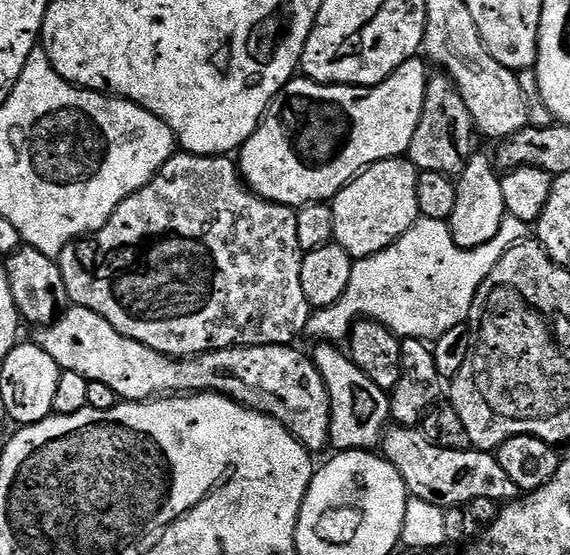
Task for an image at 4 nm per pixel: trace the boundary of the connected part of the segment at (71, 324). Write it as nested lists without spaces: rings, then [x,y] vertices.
[[[81,305],[69,307],[53,325],[43,326],[34,337],[35,344],[41,345],[60,365],[63,371],[74,371],[86,380],[106,383],[121,402],[151,401],[161,395],[191,395],[194,393],[220,393],[253,409],[273,417],[292,432],[294,439],[302,443],[308,452],[319,455],[330,442],[330,409],[326,383],[307,352],[299,353],[292,345],[237,345],[235,349],[216,349],[212,353],[199,353],[196,357],[167,357],[126,335],[122,335],[102,315]]]

